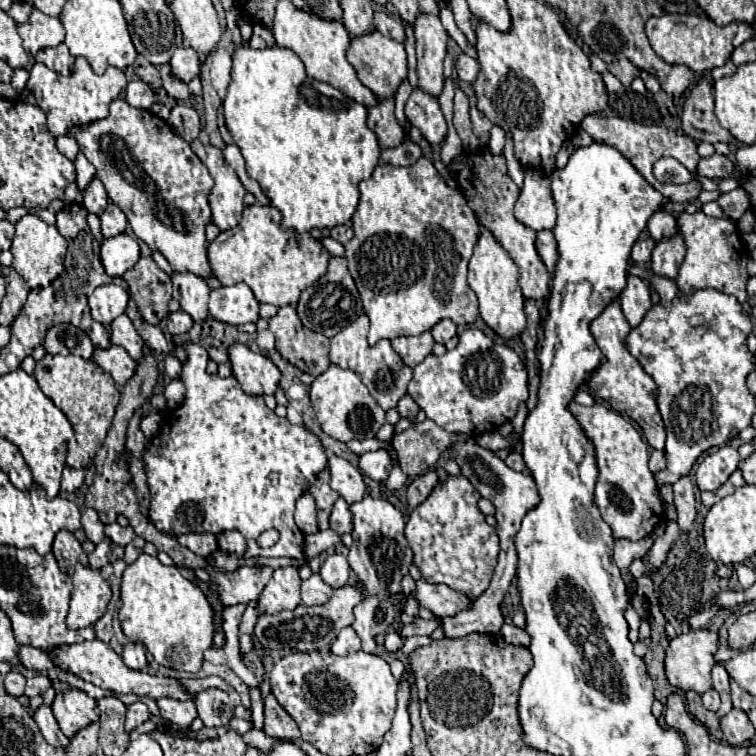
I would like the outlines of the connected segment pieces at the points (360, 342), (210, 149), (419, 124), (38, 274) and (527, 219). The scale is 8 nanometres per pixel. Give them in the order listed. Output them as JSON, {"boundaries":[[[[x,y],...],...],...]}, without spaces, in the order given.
{"boundaries":[[[[361,314],[355,322],[351,322],[345,330],[341,330],[337,336],[331,338],[331,362],[349,368],[361,374],[363,384],[371,390],[371,396],[381,404],[383,410],[395,408],[399,398],[407,394],[407,384],[413,378],[413,370],[405,366],[399,358],[399,354],[393,350],[391,340],[379,340],[375,346],[367,342],[367,332],[369,332],[369,318],[367,314]]],[[[195,140],[191,148],[199,156],[199,160],[209,168],[215,182],[209,192],[211,222],[217,224],[219,230],[235,228],[243,212],[243,196],[245,196],[243,184],[239,182],[235,170],[227,164],[219,148],[211,144],[205,146],[199,140]]],[[[413,88],[405,104],[405,116],[415,128],[421,130],[429,144],[441,144],[447,134],[447,124],[437,98],[421,88]]],[[[25,214],[15,224],[11,252],[13,252],[13,268],[25,280],[25,284],[29,288],[45,288],[55,278],[59,278],[61,272],[65,270],[63,262],[65,262],[65,254],[67,254],[67,240],[59,234],[59,230],[55,226],[45,224],[39,216]]],[[[523,166],[525,182],[515,204],[515,218],[533,230],[553,230],[557,224],[557,208],[549,190],[549,176],[543,170]]]]}

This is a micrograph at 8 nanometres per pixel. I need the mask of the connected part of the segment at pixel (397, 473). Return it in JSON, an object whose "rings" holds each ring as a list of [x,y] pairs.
{"rings":[[[389,448],[389,454],[391,454],[391,458],[393,458],[393,472],[391,472],[391,476],[387,478],[387,482],[385,482],[385,486],[387,486],[387,490],[401,490],[405,484],[407,484],[407,476],[401,472],[401,468],[395,464],[395,452],[393,452],[393,448]]]}

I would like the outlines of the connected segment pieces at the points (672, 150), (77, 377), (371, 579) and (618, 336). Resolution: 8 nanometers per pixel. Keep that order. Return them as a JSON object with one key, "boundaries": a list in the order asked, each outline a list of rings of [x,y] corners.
{"boundaries":[[[[591,114],[591,116],[585,116],[583,122],[581,122],[581,128],[585,132],[589,132],[589,136],[595,140],[595,142],[605,142],[605,144],[611,144],[615,146],[639,172],[641,176],[657,190],[661,192],[667,200],[671,200],[673,204],[687,204],[687,202],[693,202],[699,192],[701,192],[701,186],[663,186],[661,182],[655,180],[651,168],[653,164],[663,158],[663,156],[671,156],[671,158],[677,158],[683,166],[687,166],[691,172],[695,172],[697,168],[697,162],[699,162],[699,154],[697,154],[697,144],[695,140],[691,140],[689,136],[685,134],[677,134],[675,130],[669,130],[665,126],[645,126],[645,124],[637,124],[633,120],[623,120],[623,118],[609,118],[609,116],[601,116],[601,114]]],[[[45,354],[37,362],[35,380],[43,390],[43,394],[49,396],[53,404],[59,410],[63,410],[69,422],[73,424],[75,437],[68,442],[66,465],[71,468],[91,466],[97,450],[101,448],[101,442],[109,432],[109,426],[113,424],[115,408],[119,404],[121,394],[113,378],[109,378],[109,374],[105,374],[105,370],[101,370],[101,366],[97,366],[93,360],[85,360],[73,354],[67,354],[67,356]]],[[[365,496],[361,502],[355,502],[349,508],[353,512],[353,546],[347,560],[361,586],[365,586],[365,598],[355,606],[355,622],[351,626],[365,642],[365,638],[383,634],[399,616],[399,610],[393,606],[393,598],[389,598],[389,594],[403,592],[401,580],[409,574],[413,554],[405,538],[403,514],[393,504],[381,498]]],[[[613,300],[603,314],[599,314],[593,322],[591,322],[591,334],[599,346],[599,350],[603,352],[603,364],[591,374],[591,378],[587,380],[587,386],[591,390],[593,396],[603,398],[605,402],[609,402],[609,406],[621,414],[629,414],[631,420],[635,420],[649,446],[655,450],[665,450],[665,426],[661,420],[661,414],[657,410],[657,384],[653,382],[653,378],[643,370],[643,366],[627,352],[625,348],[625,336],[629,334],[631,326],[627,322],[627,318],[623,316],[621,304],[617,300]]]]}

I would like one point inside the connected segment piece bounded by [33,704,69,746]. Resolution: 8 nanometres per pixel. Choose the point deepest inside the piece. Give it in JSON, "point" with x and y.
{"point":[43,715]}

